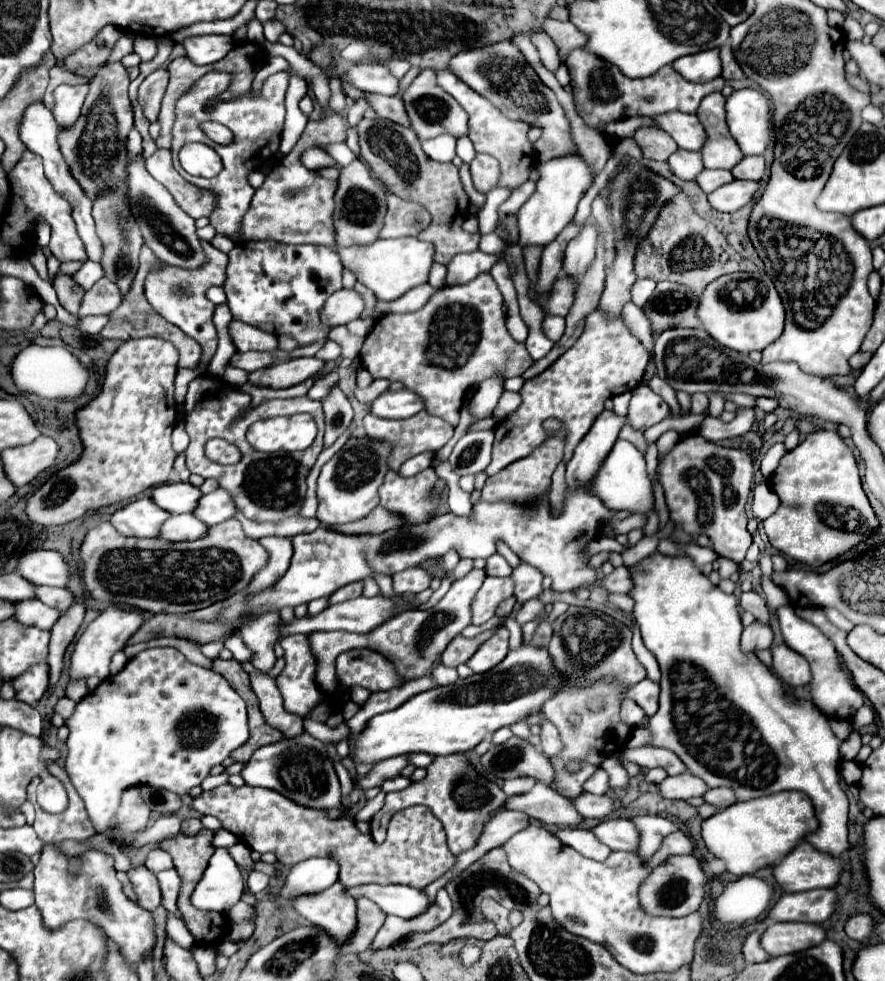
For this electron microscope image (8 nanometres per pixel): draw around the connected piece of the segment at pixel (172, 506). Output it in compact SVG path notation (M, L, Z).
M181 481L159 485L151 491L153 501L159 507L163 507L165 511L171 511L173 515L195 511L201 495L203 493L199 487L195 487L191 483L181 483Z

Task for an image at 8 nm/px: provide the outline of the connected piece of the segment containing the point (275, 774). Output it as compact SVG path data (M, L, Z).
M303 733L295 739L281 739L279 743L257 749L243 769L241 777L247 781L247 785L279 791L281 795L303 807L323 811L341 809L341 787L333 763L327 755L325 743L313 739L309 733Z

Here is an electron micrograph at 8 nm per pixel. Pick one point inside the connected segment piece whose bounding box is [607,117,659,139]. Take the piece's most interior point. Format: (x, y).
(628, 127)

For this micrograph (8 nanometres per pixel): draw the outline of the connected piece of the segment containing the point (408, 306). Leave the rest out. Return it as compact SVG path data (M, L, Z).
M429 283L421 285L421 287L415 287L413 291L407 291L401 299L395 299L393 303L385 303L385 301L379 301L375 311L377 315L385 315L385 313L407 313L407 311L417 311L423 307L423 303L435 293L439 291L437 287L431 287Z

